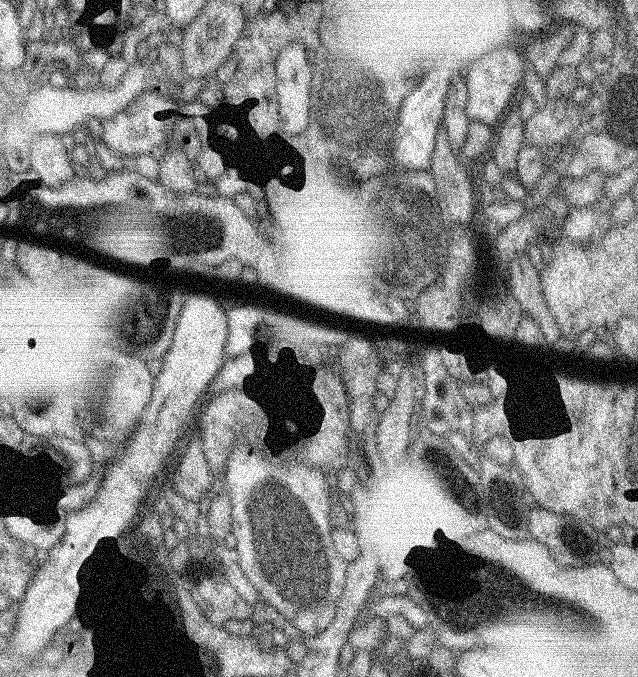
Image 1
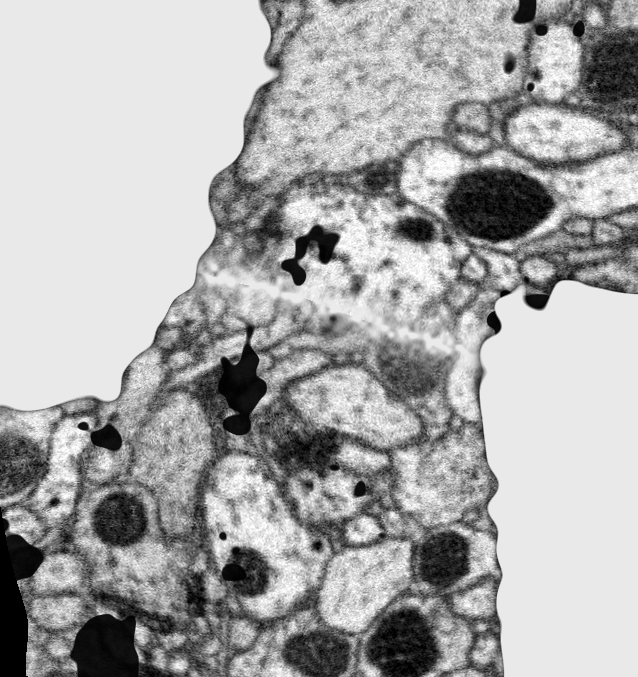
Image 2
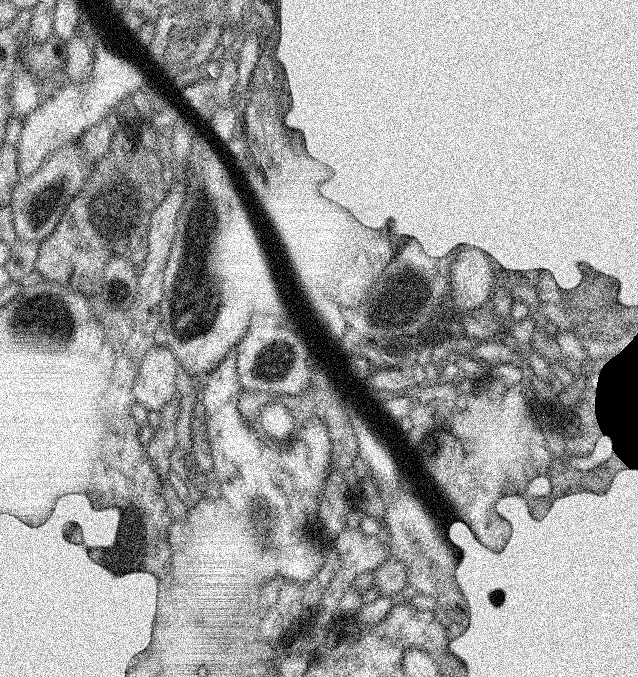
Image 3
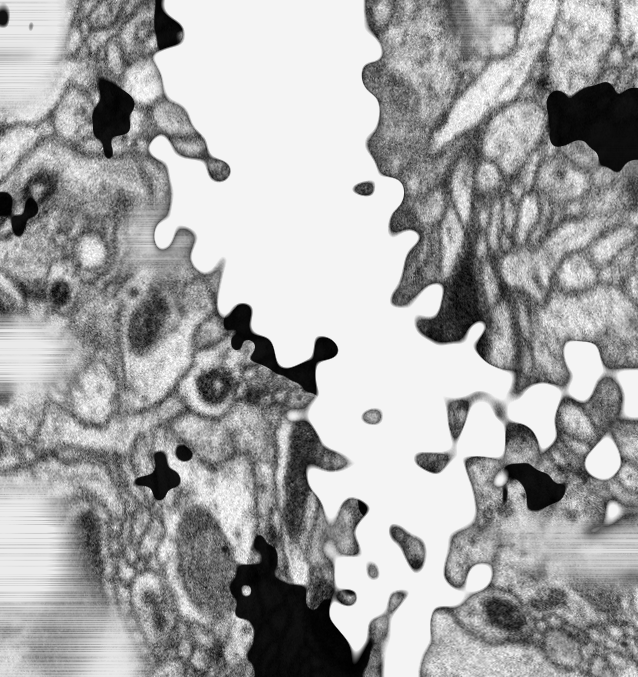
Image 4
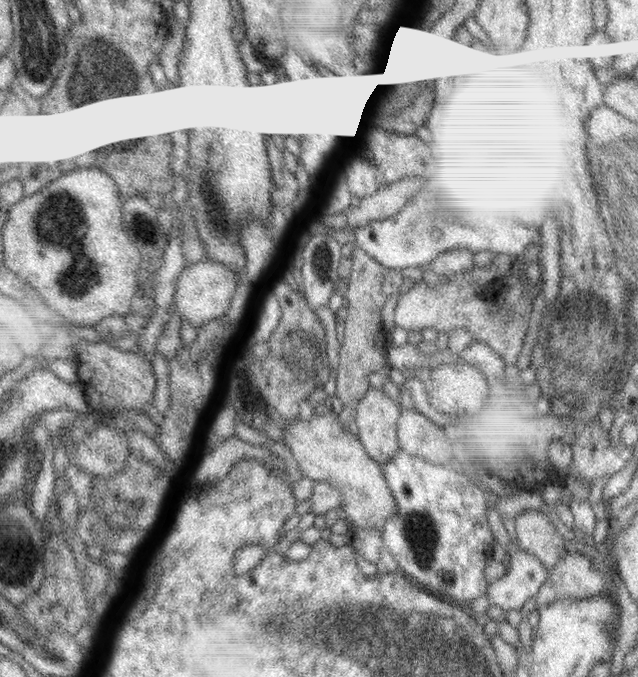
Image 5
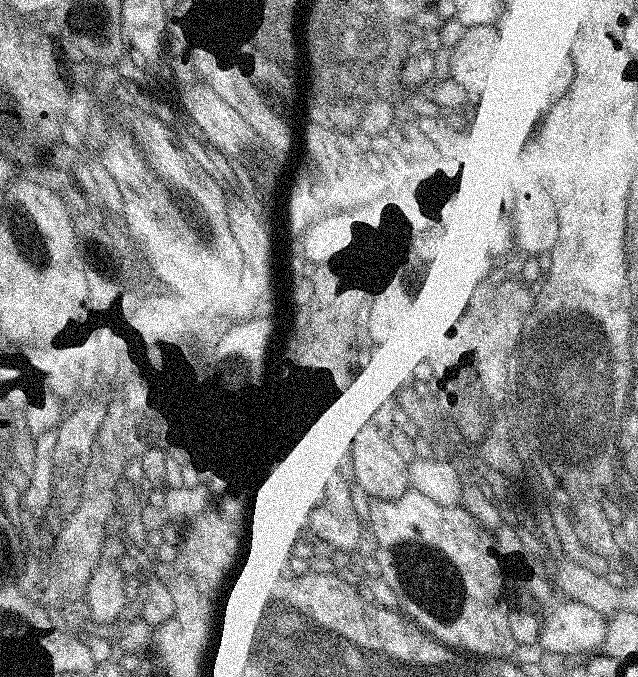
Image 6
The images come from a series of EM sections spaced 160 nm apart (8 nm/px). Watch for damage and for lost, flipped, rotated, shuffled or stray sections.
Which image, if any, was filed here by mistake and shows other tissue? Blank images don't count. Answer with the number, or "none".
2

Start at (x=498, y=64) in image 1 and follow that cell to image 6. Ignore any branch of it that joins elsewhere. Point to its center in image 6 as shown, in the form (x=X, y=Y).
(x=478, y=57)

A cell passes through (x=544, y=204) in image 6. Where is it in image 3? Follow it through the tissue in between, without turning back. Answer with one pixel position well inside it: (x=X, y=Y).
(x=472, y=286)

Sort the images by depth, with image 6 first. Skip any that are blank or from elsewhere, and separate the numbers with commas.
6, 5, 3, 4, 1

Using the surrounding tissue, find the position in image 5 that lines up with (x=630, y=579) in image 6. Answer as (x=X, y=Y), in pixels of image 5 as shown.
(x=594, y=533)

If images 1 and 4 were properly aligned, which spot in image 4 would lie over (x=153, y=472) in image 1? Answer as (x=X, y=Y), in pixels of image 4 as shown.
(x=97, y=483)

